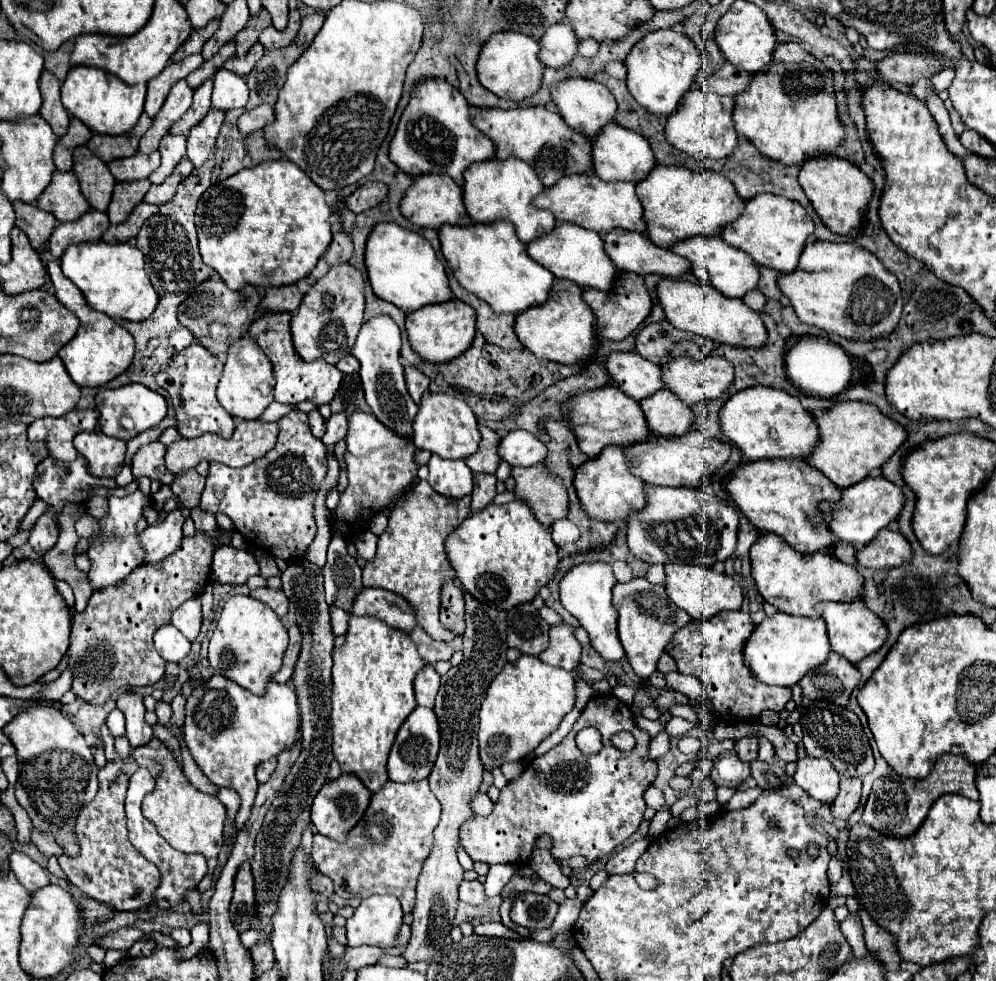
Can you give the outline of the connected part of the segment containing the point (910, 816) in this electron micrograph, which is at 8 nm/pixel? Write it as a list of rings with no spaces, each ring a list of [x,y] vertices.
[[[942,754],[936,760],[932,772],[922,780],[904,778],[896,772],[888,772],[886,776],[878,778],[872,784],[872,792],[864,804],[862,822],[880,830],[882,834],[906,838],[916,832],[916,828],[922,824],[922,820],[926,818],[930,806],[934,804],[938,796],[950,792],[950,794],[962,794],[970,800],[978,800],[978,790],[974,786],[974,774],[976,774],[974,764],[970,764],[966,756],[954,756],[954,754]]]

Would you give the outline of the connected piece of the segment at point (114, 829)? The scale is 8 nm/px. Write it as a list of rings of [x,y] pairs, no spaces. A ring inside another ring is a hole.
[[[116,758],[116,762],[108,762],[98,772],[98,794],[92,802],[88,802],[88,806],[84,806],[76,822],[80,854],[74,858],[58,858],[60,868],[66,872],[70,884],[78,886],[86,896],[126,912],[150,908],[152,894],[160,882],[156,866],[152,866],[152,862],[148,862],[142,854],[136,854],[136,848],[128,842],[124,796],[130,776],[136,770],[138,766],[132,762],[132,758]]]

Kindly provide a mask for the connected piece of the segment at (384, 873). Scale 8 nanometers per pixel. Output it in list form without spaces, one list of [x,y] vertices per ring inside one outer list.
[[[426,780],[398,784],[386,782],[386,792],[376,792],[366,816],[352,828],[346,842],[330,840],[322,834],[314,836],[312,860],[316,868],[330,876],[334,892],[346,900],[372,894],[392,894],[402,902],[404,912],[412,912],[416,902],[416,880],[424,858],[430,854],[434,842],[434,828],[440,820],[440,802],[432,794]]]

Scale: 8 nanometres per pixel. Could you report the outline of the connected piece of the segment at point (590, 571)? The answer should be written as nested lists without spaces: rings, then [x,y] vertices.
[[[592,562],[592,564],[576,564],[572,566],[564,578],[560,580],[560,602],[562,606],[578,618],[580,626],[588,632],[592,648],[604,658],[604,660],[620,660],[624,656],[624,648],[618,640],[616,620],[618,614],[610,602],[612,598],[612,586],[616,584],[614,572],[604,562]]]

